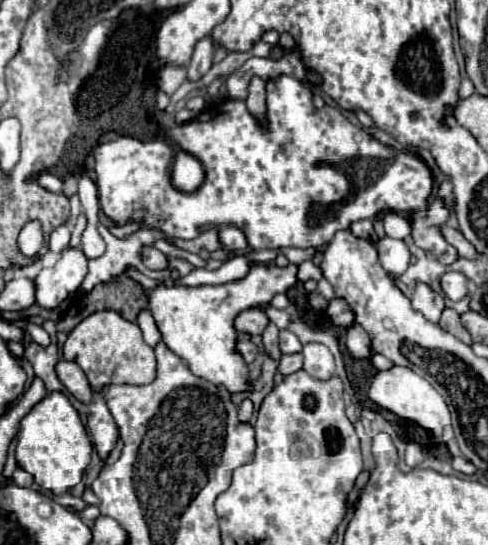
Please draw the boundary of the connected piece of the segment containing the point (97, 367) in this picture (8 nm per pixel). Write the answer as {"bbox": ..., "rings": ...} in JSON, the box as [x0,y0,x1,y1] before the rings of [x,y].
{"bbox":[63,312,157,392],"rings":[[[95,312],[87,316],[69,334],[63,356],[83,368],[93,392],[99,392],[105,384],[151,384],[157,374],[155,352],[145,344],[139,326],[117,316],[117,312]]]}

